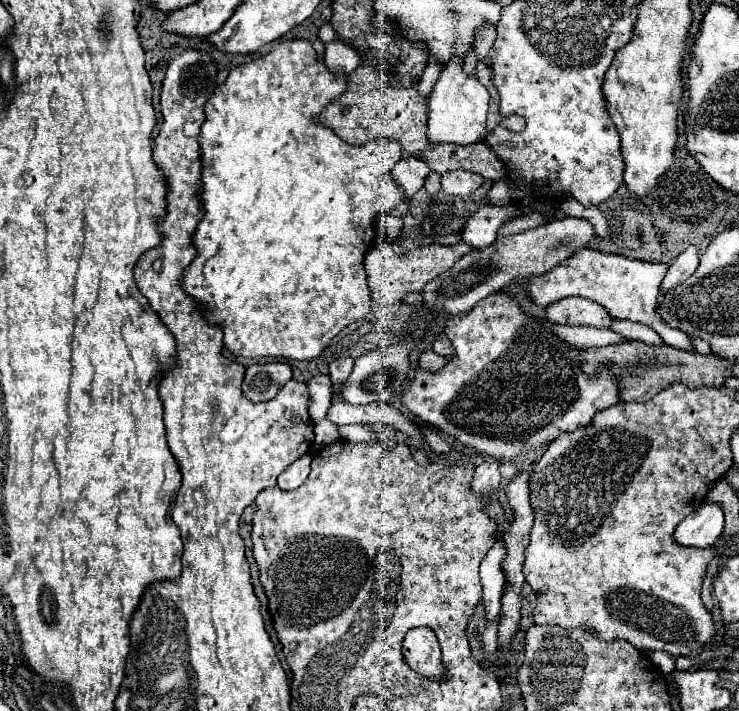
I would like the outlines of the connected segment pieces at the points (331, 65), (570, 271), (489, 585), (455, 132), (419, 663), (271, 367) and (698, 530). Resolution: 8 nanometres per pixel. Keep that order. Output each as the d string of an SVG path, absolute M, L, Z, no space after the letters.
M345 40L325 44L325 64L333 74L351 74L361 64L361 52L353 50Z
M583 248L581 252L575 252L571 258L567 258L565 264L559 264L559 268L551 270L543 276L531 278L527 290L531 292L533 302L537 302L541 306L549 306L549 304L569 298L569 296L589 298L589 300L605 306L611 316L629 318L633 322L647 324L665 340L665 344L669 344L673 348L683 348L689 352L689 350L695 350L691 344L691 338L685 332L669 328L657 316L659 284L663 282L663 276L667 274L667 270L669 270L669 264L643 262L643 260L633 260L633 258L625 258L619 254L605 254L605 252Z
M497 538L493 548L487 552L481 562L482 602L487 610L489 620L493 620L501 610L501 596L505 592L505 576L503 576L503 556L507 556L507 548L503 548L503 540Z
M453 56L449 64L445 64L429 96L429 122L427 122L429 142L455 142L465 146L483 140L489 134L485 126L488 109L487 88L481 82L477 82L477 78L467 76L463 72L463 60L459 60L459 56Z
M411 628L403 640L403 656L407 664L419 674L439 680L443 678L439 642L431 628Z
M287 362L253 364L243 378L243 394L251 402L267 402L275 398L279 388L291 380L291 368Z
M703 502L695 512L691 512L675 530L675 540L683 546L707 548L723 532L723 506L717 502Z

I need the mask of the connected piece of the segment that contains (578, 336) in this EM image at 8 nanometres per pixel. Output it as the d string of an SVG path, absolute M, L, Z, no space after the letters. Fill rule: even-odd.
M553 326L553 332L567 340L573 346L583 346L583 348L601 348L609 344L621 344L627 338L613 332L613 330L597 330L589 326Z

